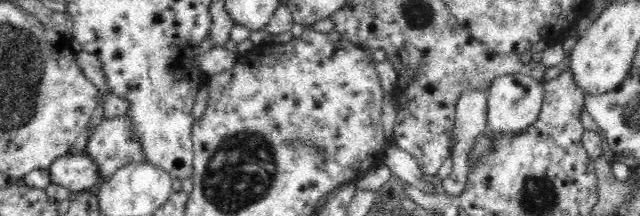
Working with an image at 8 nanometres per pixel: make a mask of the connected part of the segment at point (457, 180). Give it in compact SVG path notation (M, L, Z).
M468 89L457 101L456 121L451 131L451 142L453 147L453 167L447 178L442 181L443 191L448 195L458 197L467 184L468 173L468 157L470 156L470 147L476 143L476 139L484 133L487 124L488 96L487 91L478 91L476 89Z

